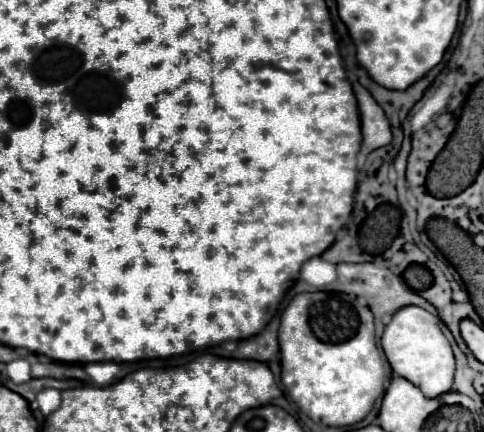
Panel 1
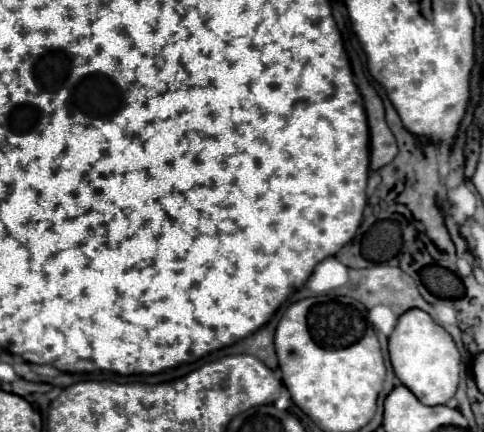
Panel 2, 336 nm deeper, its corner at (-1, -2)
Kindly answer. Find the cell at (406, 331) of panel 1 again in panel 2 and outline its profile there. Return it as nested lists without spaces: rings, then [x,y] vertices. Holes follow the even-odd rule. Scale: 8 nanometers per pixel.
[[[410,309],[398,319],[398,325],[388,337],[388,351],[396,377],[418,397],[420,403],[446,405],[454,397],[460,375],[460,353],[448,331],[426,311]]]

